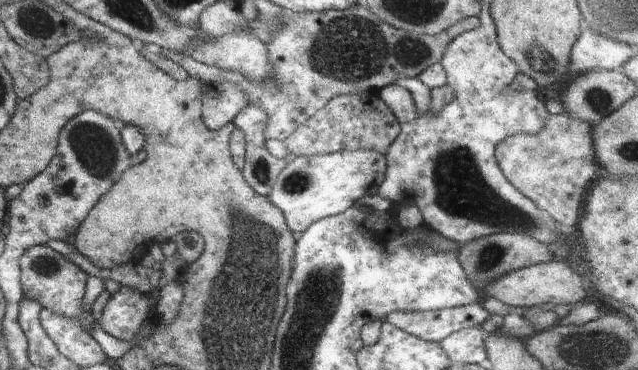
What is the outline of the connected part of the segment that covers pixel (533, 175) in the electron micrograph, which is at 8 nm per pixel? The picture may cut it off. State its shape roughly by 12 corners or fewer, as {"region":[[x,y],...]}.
{"region":[[548,115],[495,157],[566,231],[598,167],[591,125]]}

